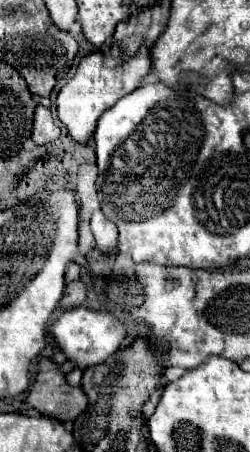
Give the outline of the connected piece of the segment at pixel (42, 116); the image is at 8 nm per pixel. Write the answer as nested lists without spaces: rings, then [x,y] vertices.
[[[42,104],[36,106],[34,112],[34,126],[32,126],[32,140],[36,144],[48,144],[52,140],[56,140],[60,136],[60,128],[54,124],[52,114],[48,108],[44,108]]]

